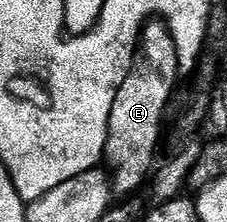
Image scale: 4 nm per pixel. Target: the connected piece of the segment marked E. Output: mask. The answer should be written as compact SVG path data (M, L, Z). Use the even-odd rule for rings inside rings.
M162 21L148 22L139 37L135 62L125 81L121 81L121 89L117 89L117 97L113 101L113 113L109 113L105 163L113 172L110 181L116 196L131 195L143 182L148 182L156 166L155 146L159 143L159 133L163 127L163 113L179 78L181 72L177 45L170 29Z

